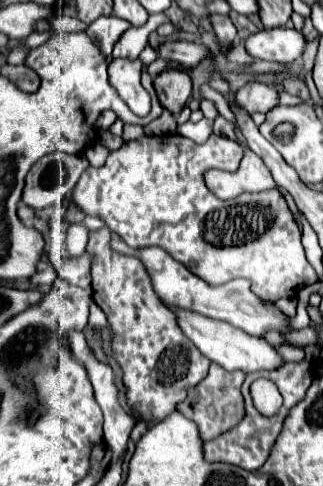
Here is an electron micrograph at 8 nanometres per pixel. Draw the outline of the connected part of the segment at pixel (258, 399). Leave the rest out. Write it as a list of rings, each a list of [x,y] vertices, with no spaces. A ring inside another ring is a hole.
[[[256,379],[250,385],[250,395],[252,395],[254,407],[264,417],[272,417],[274,413],[278,413],[278,407],[282,405],[282,397],[270,379]]]

